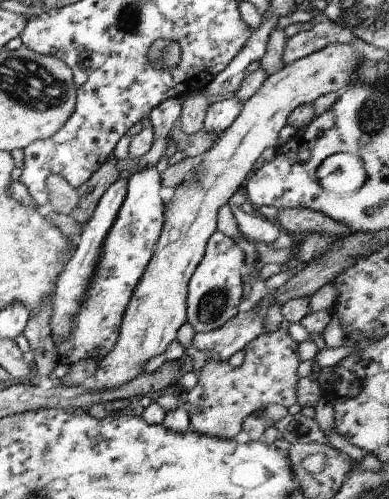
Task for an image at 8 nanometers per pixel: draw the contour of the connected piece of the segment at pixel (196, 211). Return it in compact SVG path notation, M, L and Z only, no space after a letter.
M332 43L315 53L307 54L285 65L275 73L268 74L254 94L243 102L230 126L219 132L210 148L203 152L200 162L193 168L190 176L174 187L172 197L167 204L163 205L163 223L159 237L153 244L152 256L136 286L132 289L132 294L124 309L117 341L112 350L97 362L97 367L93 372L96 379L94 389L103 391L122 386L137 374L144 372L140 370L140 364L152 356L162 357L168 343L175 339L176 330L185 323L187 282L204 254L208 237L214 232L220 206L226 205L228 198L242 189L251 173L254 160L260 156L262 150L268 146L277 147L278 131L285 125L291 110L300 105L312 104L322 94L346 88L351 82L350 78L356 74L357 64L360 61L362 61L362 53L354 50L352 43L350 45Z

